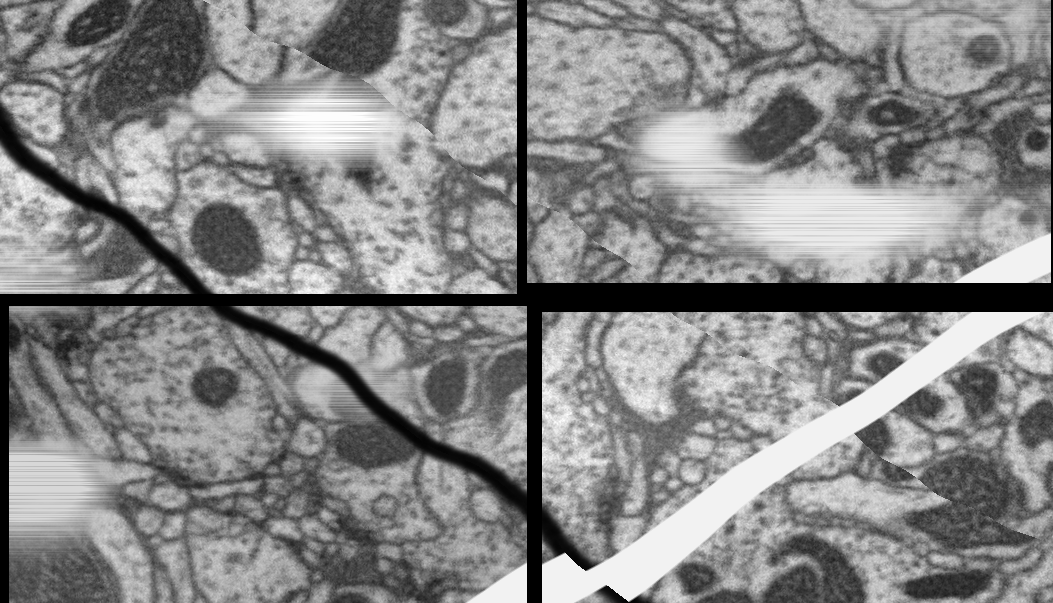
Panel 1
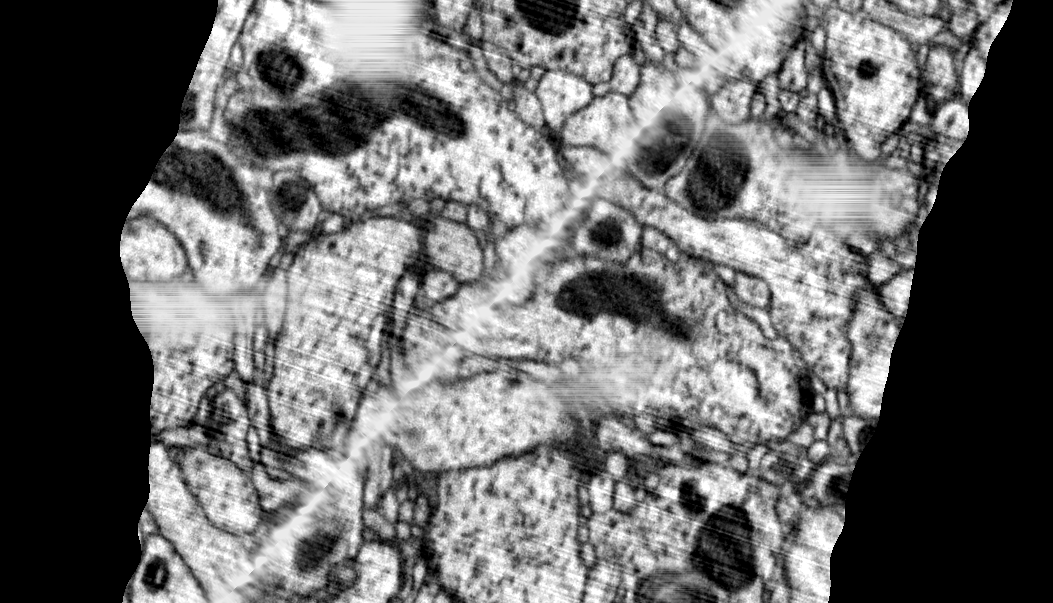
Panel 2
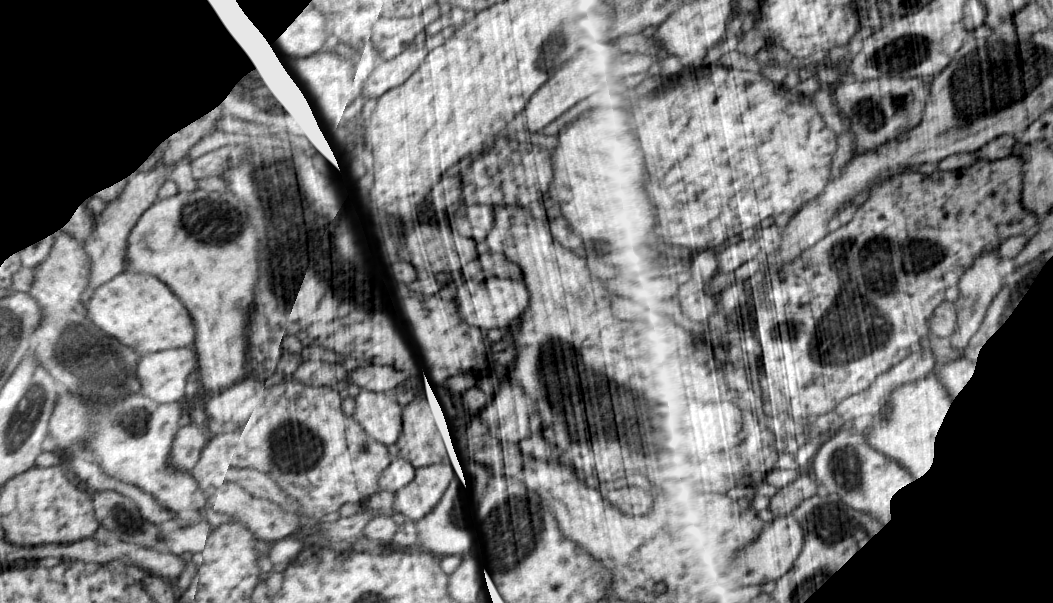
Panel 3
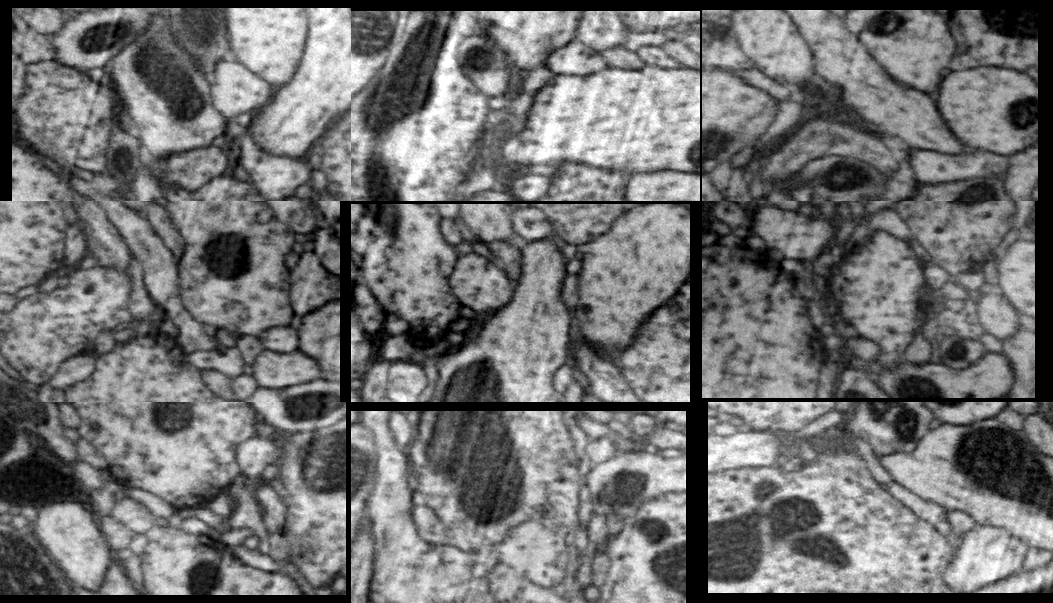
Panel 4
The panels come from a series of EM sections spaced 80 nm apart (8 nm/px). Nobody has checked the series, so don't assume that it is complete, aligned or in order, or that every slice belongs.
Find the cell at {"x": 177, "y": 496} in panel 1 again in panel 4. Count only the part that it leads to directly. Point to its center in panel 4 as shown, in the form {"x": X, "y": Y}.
{"x": 135, "y": 516}

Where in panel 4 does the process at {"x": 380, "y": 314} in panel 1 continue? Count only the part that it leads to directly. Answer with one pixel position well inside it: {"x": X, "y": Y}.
{"x": 335, "y": 337}

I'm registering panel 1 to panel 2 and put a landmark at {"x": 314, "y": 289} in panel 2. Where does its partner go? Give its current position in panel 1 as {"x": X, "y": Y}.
{"x": 540, "y": 46}

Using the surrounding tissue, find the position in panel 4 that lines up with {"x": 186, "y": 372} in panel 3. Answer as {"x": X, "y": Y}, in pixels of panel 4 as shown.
{"x": 256, "y": 106}

